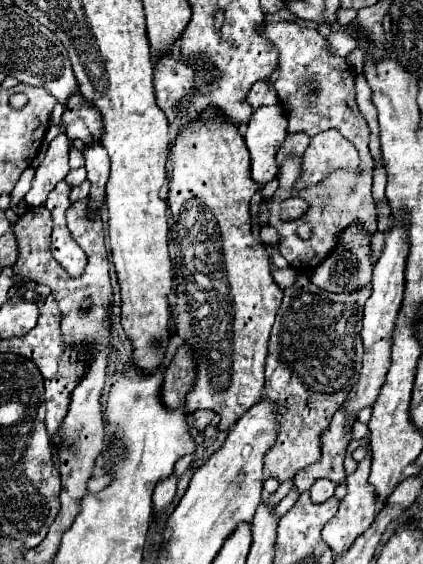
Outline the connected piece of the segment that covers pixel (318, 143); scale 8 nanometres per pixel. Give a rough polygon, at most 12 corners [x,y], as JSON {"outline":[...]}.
{"outline":[[338,130],[310,140],[294,186],[320,182],[328,170],[358,170],[352,142]]}

